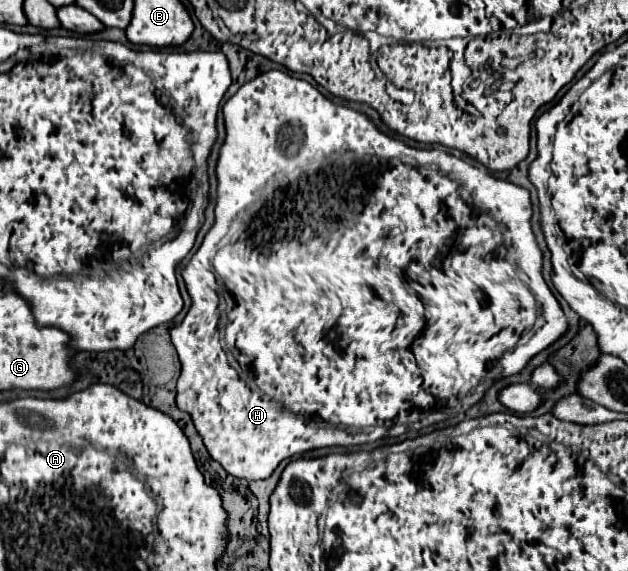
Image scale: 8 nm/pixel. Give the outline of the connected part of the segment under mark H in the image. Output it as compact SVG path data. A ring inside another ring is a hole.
M270 70L256 76L252 82L246 82L232 98L226 100L222 112L226 138L220 146L220 156L216 164L216 220L214 226L206 232L200 250L192 256L186 270L182 272L186 290L192 298L192 306L184 320L170 330L170 340L174 340L172 344L182 364L182 372L176 382L176 406L192 416L192 422L202 436L206 450L228 474L244 480L266 480L272 476L282 460L306 454L322 446L374 443L388 435L396 438L404 434L404 426L410 424L418 431L423 426L436 424L436 420L448 420L458 410L466 410L478 404L486 390L494 384L494 380L522 372L536 354L552 346L568 332L568 318L542 276L544 254L538 248L532 230L532 204L530 192L526 188L506 180L498 180L490 176L484 168L478 168L458 156L450 156L444 150L420 152L416 148L408 148L400 140L380 132L370 116L348 106L334 104L306 80L294 78L282 70ZM216 284L222 286L222 294L228 296L226 318L230 322L224 326L226 346L236 356L240 366L252 370L256 388L262 394L252 394L248 384L240 380L240 374L230 368L228 358L224 358L224 348L220 350L220 314L219 303L216 302ZM240 340L244 342L244 348L238 348ZM310 418L318 420L318 424L314 422L308 428ZM386 422L392 422L393 425L387 428Z

